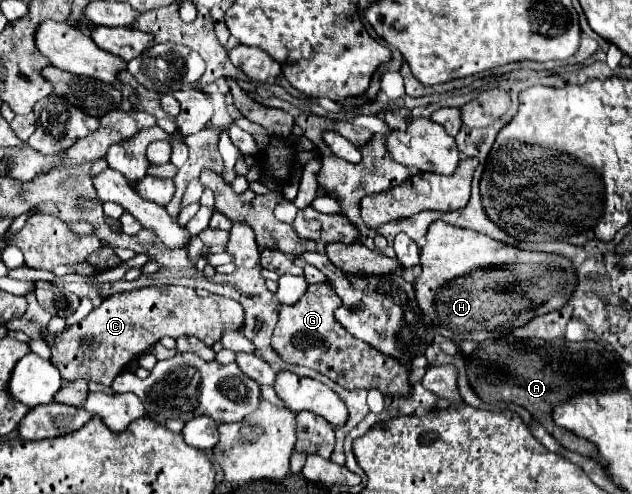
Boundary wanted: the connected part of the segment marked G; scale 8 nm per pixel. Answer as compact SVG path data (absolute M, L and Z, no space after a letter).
M329 283L309 285L307 293L297 303L281 305L279 323L271 341L273 349L285 363L317 369L345 389L377 389L383 395L409 397L413 393L409 383L411 367L349 335L345 327L341 327L341 323L333 317L337 307L341 307L341 297Z

